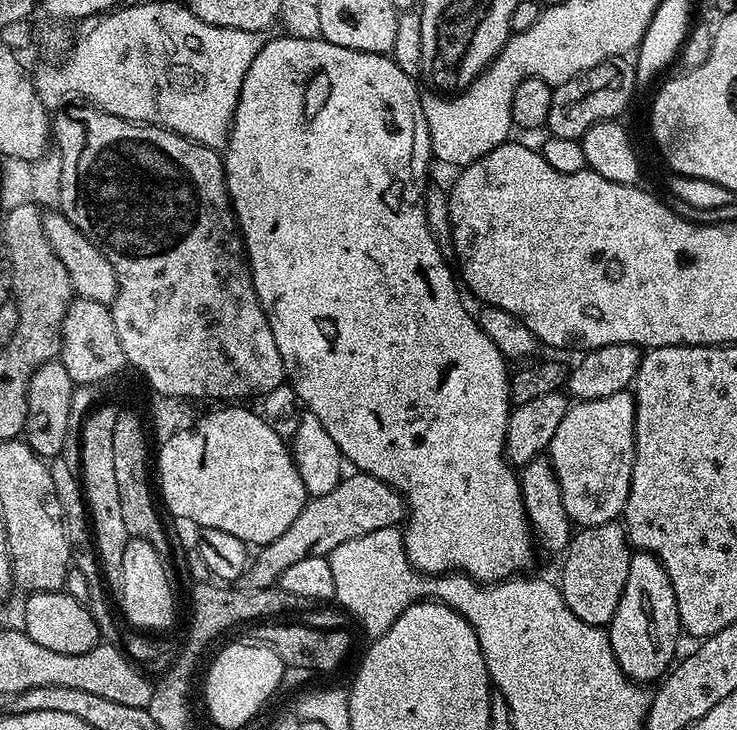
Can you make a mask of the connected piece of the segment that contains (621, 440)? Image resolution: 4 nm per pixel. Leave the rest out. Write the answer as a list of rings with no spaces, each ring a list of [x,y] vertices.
[[[631,391],[610,394],[610,398],[582,400],[566,410],[558,430],[554,430],[546,453],[554,466],[558,486],[562,490],[562,502],[569,521],[580,528],[610,523],[623,513],[626,498],[630,494],[630,478],[634,470],[636,453],[636,398]]]

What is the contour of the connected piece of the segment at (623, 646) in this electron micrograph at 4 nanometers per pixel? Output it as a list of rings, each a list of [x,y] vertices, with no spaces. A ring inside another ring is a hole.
[[[639,550],[633,551],[631,555],[625,589],[606,631],[614,658],[628,679],[656,682],[673,667],[677,659],[676,643],[682,637],[678,602],[674,598],[674,586],[660,559]]]

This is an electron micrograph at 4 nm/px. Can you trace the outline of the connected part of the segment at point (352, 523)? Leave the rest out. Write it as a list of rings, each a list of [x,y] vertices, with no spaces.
[[[353,471],[330,490],[330,494],[311,497],[304,508],[290,522],[290,530],[282,538],[263,545],[255,553],[246,573],[247,583],[253,588],[264,588],[275,585],[290,566],[295,566],[302,558],[315,556],[328,557],[342,542],[370,534],[374,530],[394,528],[403,525],[406,520],[406,505],[403,496],[386,482],[374,478],[365,472]]]

